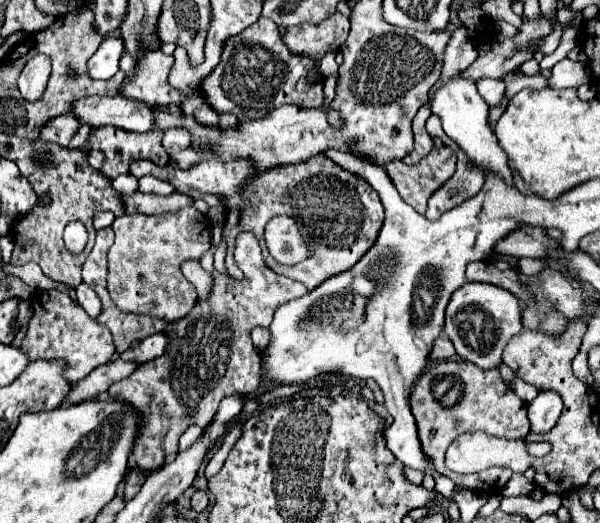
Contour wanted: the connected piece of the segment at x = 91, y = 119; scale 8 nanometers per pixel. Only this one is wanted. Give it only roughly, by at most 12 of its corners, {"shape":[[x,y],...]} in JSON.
{"shape":[[124,95],[78,99],[72,113],[92,127],[146,133],[148,103]]}

